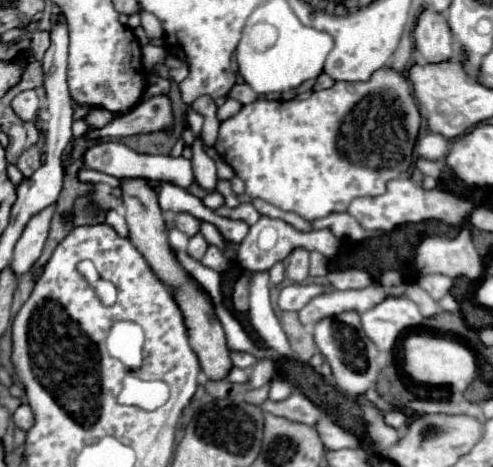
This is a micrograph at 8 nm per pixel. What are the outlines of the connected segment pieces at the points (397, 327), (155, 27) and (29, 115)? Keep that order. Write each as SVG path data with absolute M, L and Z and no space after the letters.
M385 298L381 304L361 314L363 330L367 338L381 350L393 350L401 332L415 328L423 322L423 316L415 302L405 298Z
M141 12L141 24L145 32L161 32L161 22L149 12Z
M25 90L21 94L17 94L11 102L11 108L13 112L21 118L21 120L33 120L35 118L35 112L39 108L39 96L35 90Z

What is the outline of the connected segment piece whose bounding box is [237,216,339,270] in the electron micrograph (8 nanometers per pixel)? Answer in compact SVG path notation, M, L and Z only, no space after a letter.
M261 216L251 228L249 234L245 236L245 240L239 244L237 250L237 262L245 268L245 270L269 270L275 262L285 260L295 248L305 248L309 252L321 252L327 258L333 258L337 254L339 248L339 240L333 236L333 232L329 228L323 230L309 230L309 232L299 232L295 230L291 224L283 222L283 220L275 220L269 216Z

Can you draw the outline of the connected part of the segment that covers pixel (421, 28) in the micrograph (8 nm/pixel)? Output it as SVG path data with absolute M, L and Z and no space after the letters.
M425 10L413 31L415 61L439 64L453 58L453 38L445 14Z

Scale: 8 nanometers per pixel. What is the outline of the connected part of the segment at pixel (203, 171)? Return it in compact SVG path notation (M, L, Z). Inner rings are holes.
M195 140L193 144L193 174L197 184L203 186L205 190L213 190L215 184L217 184L217 169L214 159L209 158L205 152L203 152L203 142L201 140Z

